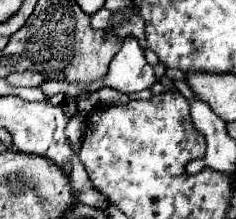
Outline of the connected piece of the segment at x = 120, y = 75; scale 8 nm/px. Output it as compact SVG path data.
M127 35L123 39L123 47L109 65L107 77L91 85L91 89L111 87L121 93L133 93L133 91L151 89L153 83L157 83L157 77L153 67L145 61L139 41L133 35Z

